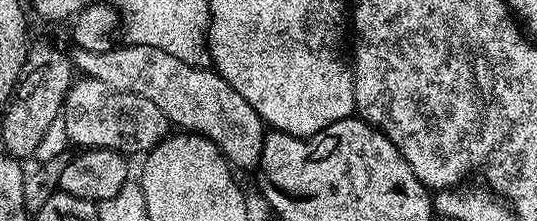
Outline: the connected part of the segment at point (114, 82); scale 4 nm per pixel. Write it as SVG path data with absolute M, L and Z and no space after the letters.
M117 45L106 53L86 53L76 49L70 58L75 70L81 76L97 79L110 89L134 93L154 101L162 109L169 124L178 126L185 132L196 132L204 135L217 146L233 168L255 168L260 161L260 150L264 144L266 125L254 113L254 105L233 89L221 75L208 67L186 65L162 49L150 45Z

